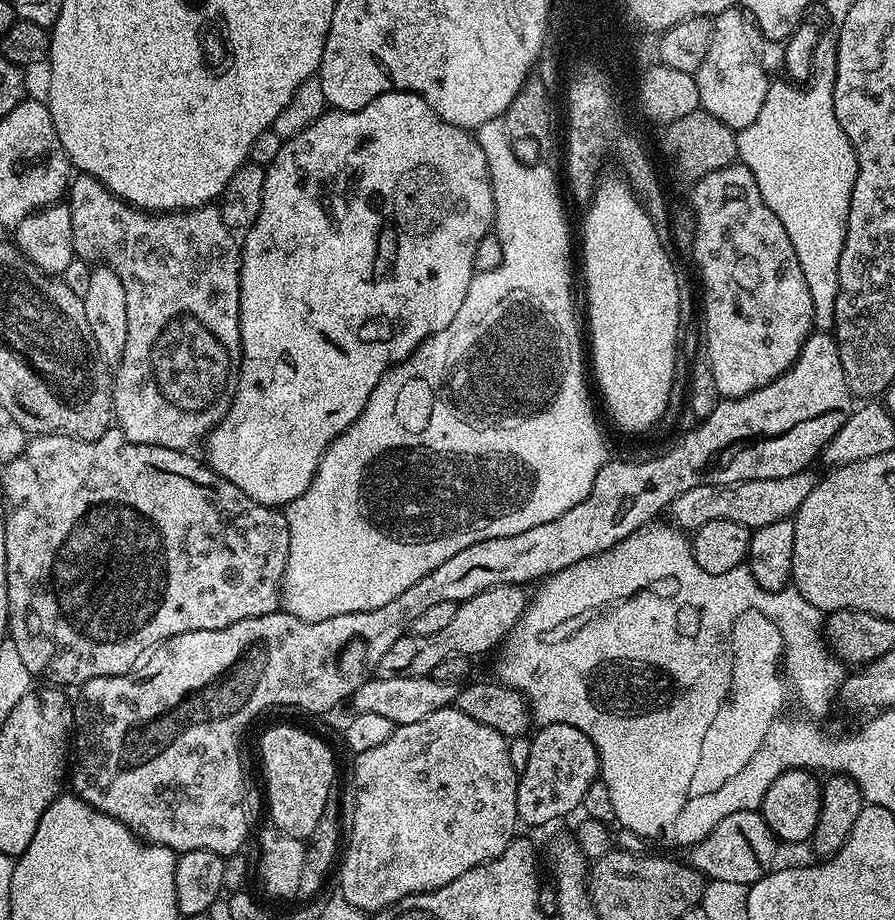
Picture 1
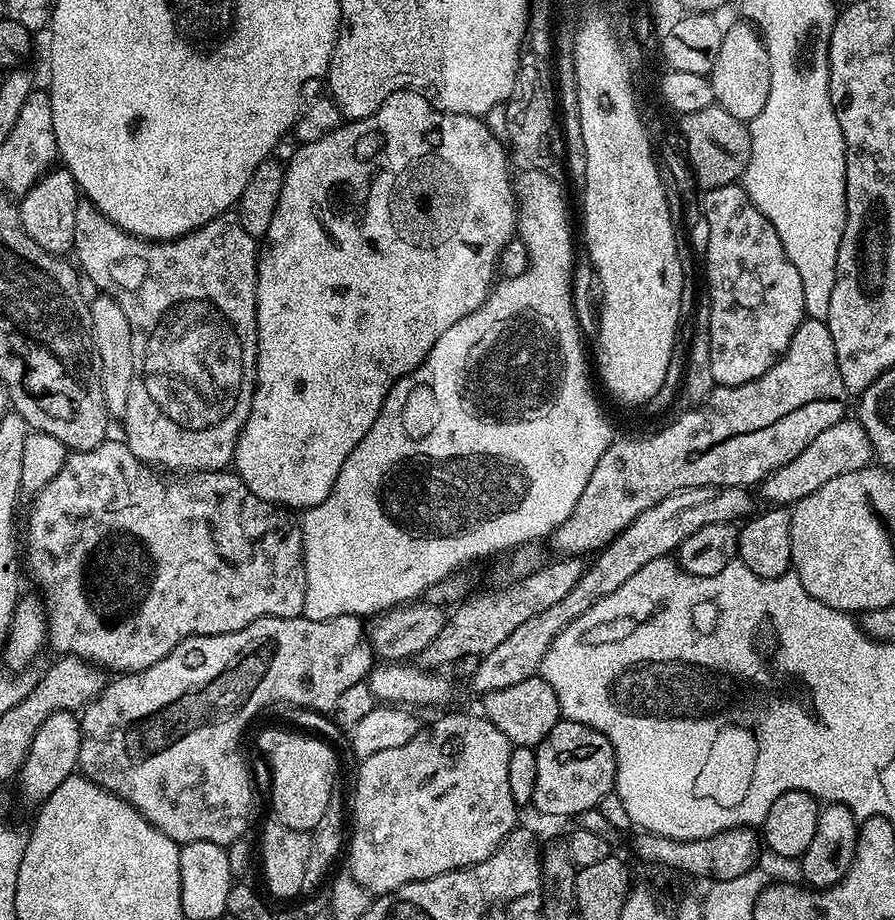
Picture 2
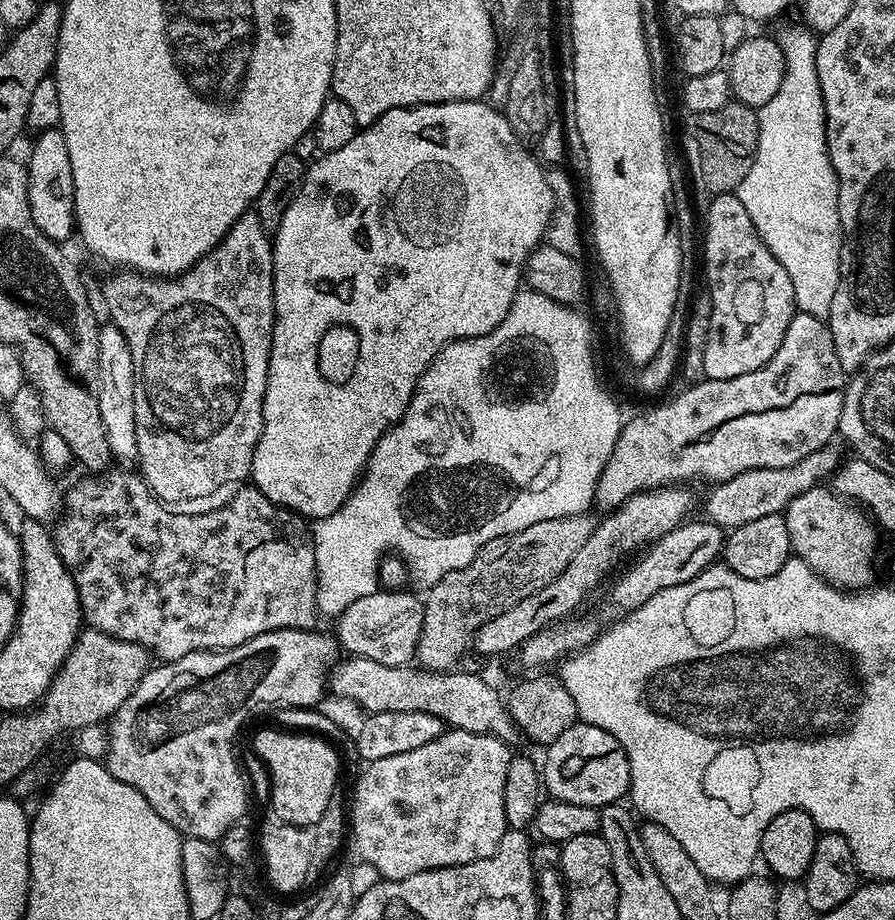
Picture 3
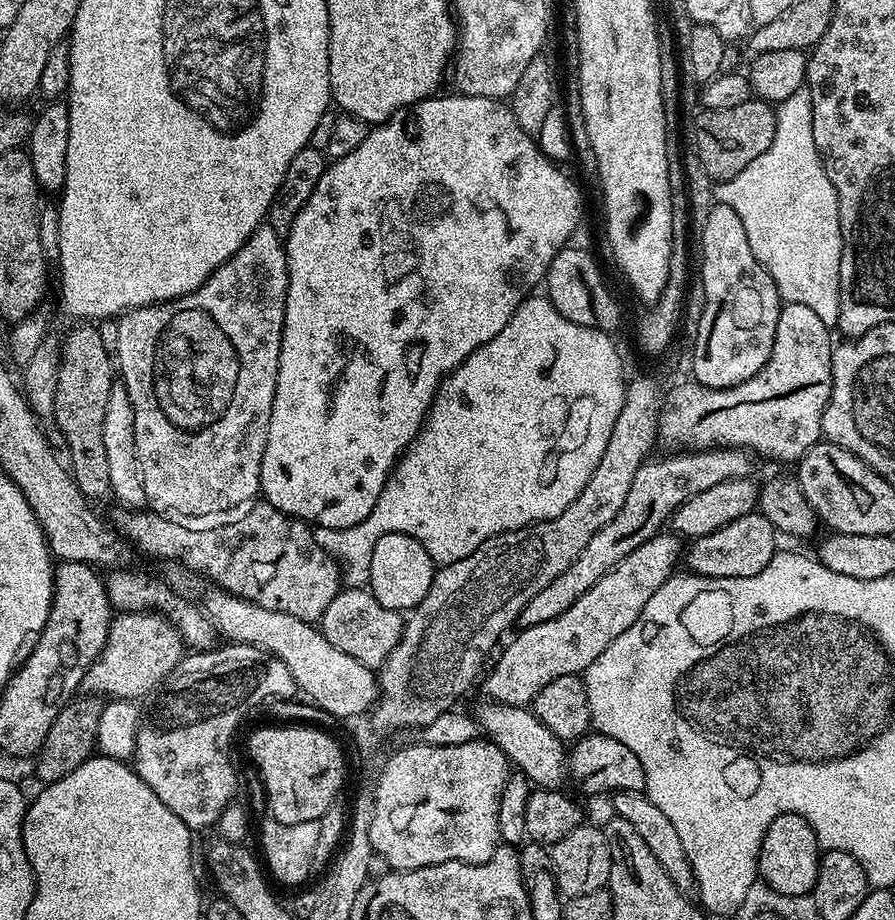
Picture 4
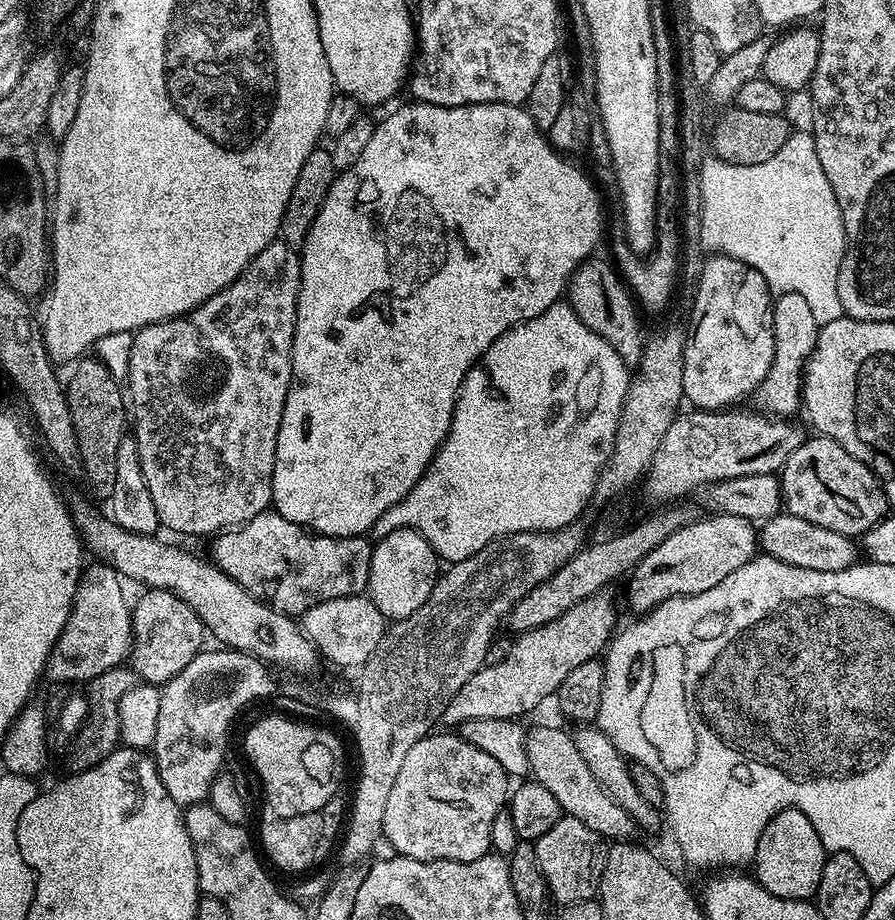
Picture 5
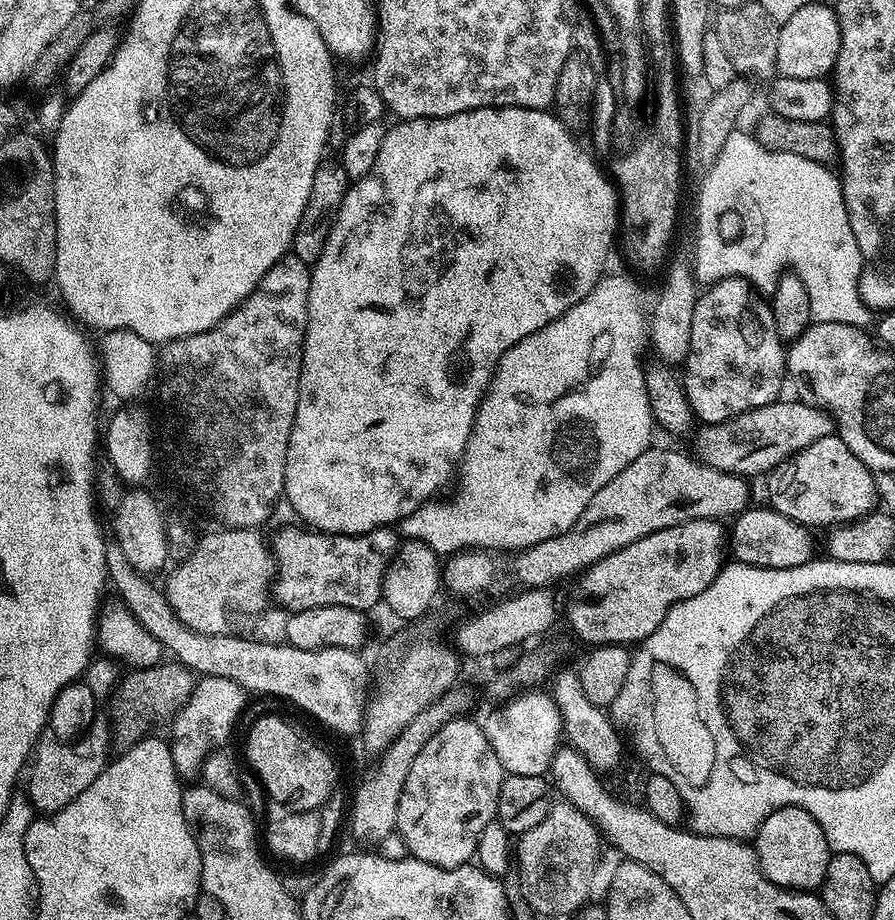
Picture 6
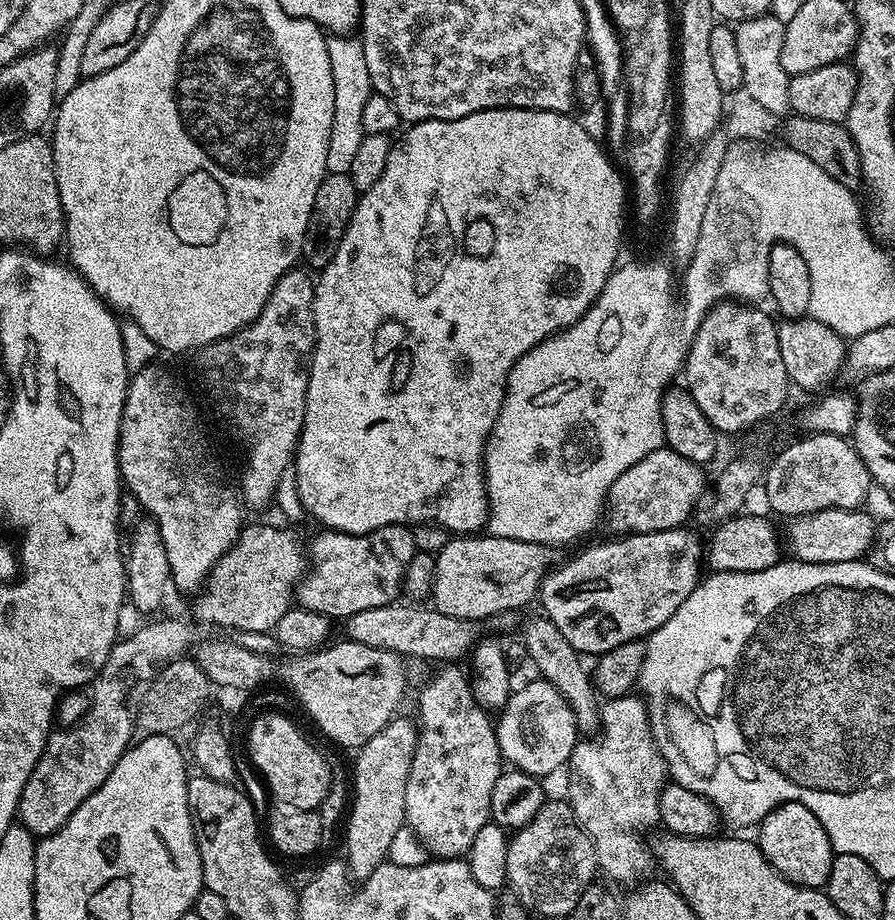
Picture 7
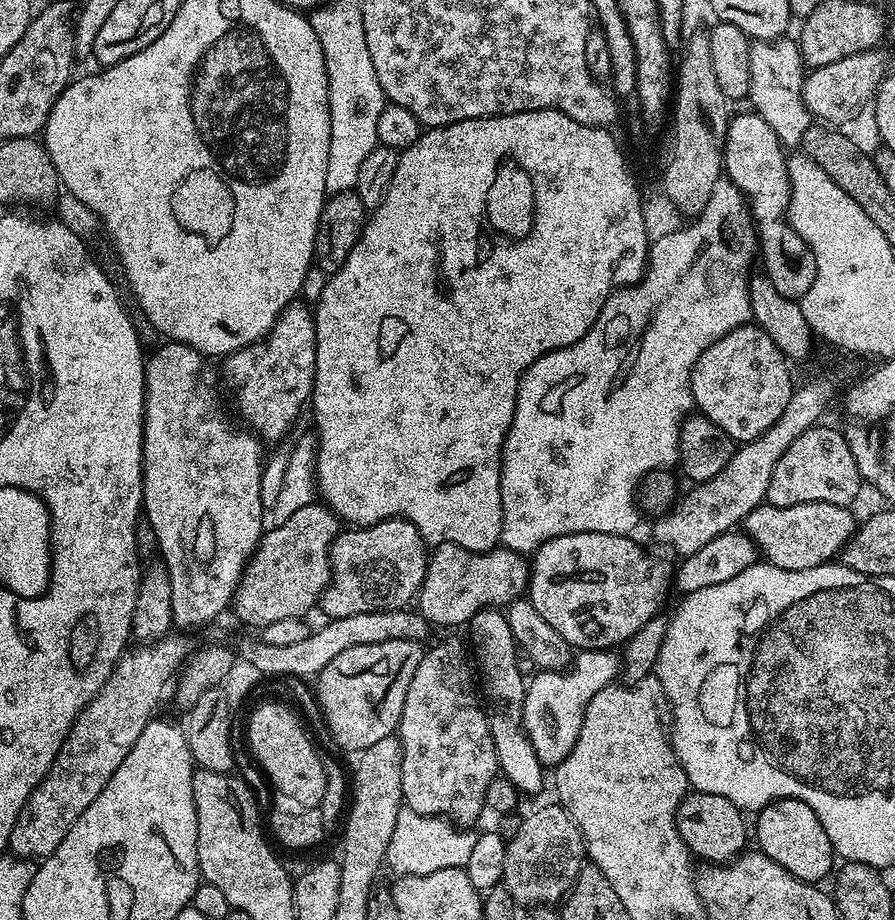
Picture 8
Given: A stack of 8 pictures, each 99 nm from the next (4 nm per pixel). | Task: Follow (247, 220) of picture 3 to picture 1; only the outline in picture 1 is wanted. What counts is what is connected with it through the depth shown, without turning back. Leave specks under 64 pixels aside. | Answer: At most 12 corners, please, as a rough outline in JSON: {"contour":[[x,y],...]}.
{"contour":[[71,177],[72,250],[126,290],[112,411],[191,449],[240,380],[219,207],[145,212]]}

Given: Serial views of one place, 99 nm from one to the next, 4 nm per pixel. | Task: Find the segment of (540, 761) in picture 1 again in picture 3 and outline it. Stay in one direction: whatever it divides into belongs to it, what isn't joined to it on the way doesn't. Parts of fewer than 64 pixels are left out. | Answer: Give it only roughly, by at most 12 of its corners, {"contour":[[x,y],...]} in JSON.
{"contour":[[575,722],[547,745],[551,799],[601,809],[628,796],[614,734]]}

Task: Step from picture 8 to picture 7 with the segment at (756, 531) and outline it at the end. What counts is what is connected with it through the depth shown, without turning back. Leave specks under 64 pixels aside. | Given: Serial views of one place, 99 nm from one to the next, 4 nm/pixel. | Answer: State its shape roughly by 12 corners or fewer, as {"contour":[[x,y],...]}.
{"contour":[[855,508],[791,517],[801,564],[864,560],[878,520]]}

